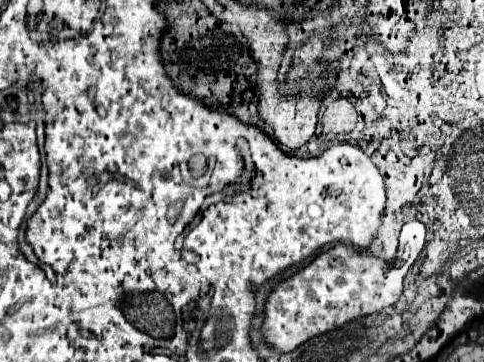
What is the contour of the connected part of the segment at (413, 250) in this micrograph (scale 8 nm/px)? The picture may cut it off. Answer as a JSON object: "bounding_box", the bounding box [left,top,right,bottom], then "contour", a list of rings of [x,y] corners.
{"bounding_box":[399,221,425,261],"contour":[[[421,221],[407,223],[399,237],[399,259],[415,261],[425,245],[425,225]]]}

